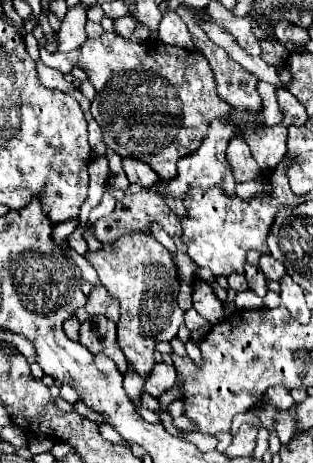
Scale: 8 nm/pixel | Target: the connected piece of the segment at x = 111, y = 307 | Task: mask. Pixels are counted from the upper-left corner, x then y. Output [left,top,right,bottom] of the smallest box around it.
[75,286,119,322]

